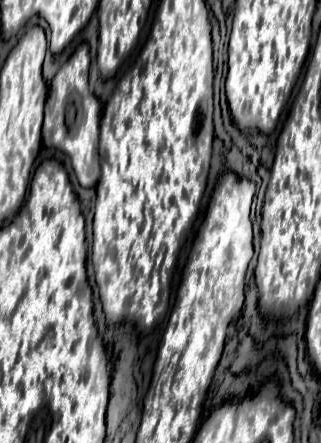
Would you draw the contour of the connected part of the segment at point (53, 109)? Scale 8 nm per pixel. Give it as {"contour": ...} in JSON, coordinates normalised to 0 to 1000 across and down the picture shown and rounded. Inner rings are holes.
{"contour":[[[259,99],[234,122],[184,153],[178,172],[153,194],[153,221],[140,235],[140,275],[134,275],[134,325],[146,334],[178,334],[221,357],[240,406],[259,424],[296,424],[315,397],[308,366],[308,253],[315,235],[277,208],[277,108]],[[215,239],[234,239],[240,266],[234,280],[202,275],[202,253]]]}

